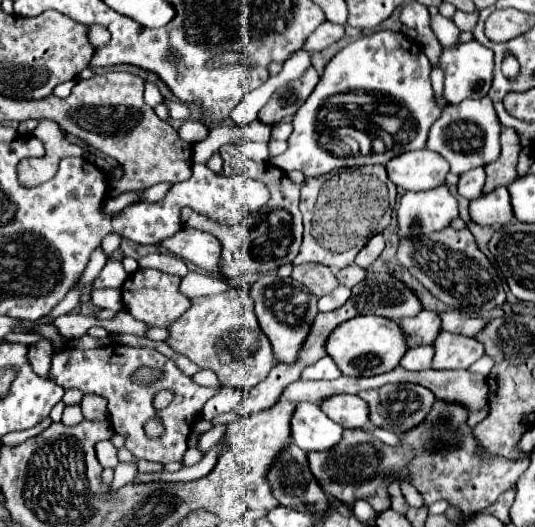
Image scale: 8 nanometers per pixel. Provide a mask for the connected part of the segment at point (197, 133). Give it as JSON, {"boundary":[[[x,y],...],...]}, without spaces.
{"boundary":[[[186,120],[182,124],[182,128],[178,130],[178,134],[180,134],[180,138],[184,142],[196,144],[196,142],[200,142],[200,140],[204,140],[208,136],[208,128],[202,122],[198,122],[198,120]]]}

